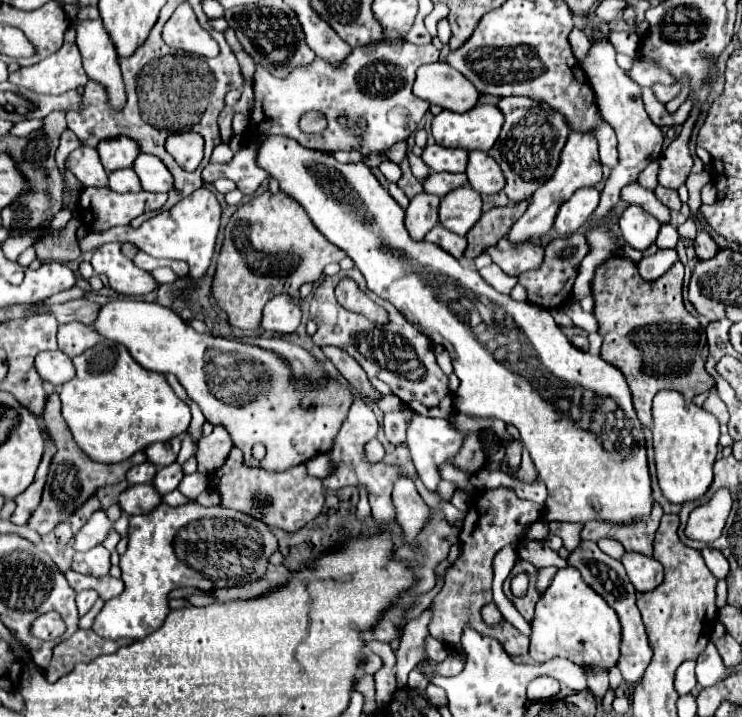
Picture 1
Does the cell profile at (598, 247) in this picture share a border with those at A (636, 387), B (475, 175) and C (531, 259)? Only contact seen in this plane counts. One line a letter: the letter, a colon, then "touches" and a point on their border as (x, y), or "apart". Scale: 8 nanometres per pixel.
A: touches (594, 270)
B: apart
C: apart

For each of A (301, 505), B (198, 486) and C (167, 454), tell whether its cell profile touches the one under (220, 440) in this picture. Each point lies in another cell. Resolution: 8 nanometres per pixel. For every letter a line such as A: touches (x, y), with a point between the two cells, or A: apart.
A: touches (222, 464)
B: touches (202, 474)
C: apart

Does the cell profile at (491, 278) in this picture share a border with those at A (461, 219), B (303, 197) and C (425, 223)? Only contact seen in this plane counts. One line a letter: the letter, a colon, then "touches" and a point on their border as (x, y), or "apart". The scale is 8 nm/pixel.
A: apart
B: touches (490, 284)
C: apart

